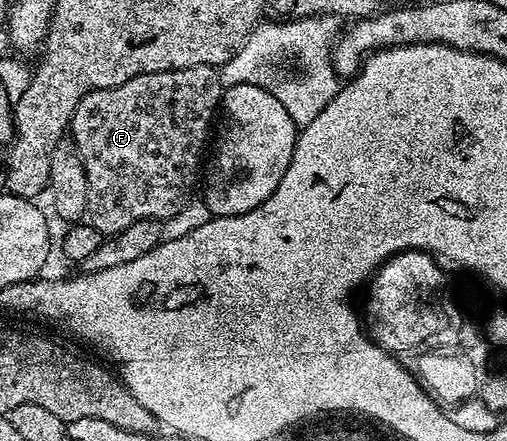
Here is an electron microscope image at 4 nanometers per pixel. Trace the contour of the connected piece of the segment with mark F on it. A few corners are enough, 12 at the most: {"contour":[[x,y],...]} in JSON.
{"contour":[[210,65],[90,91],[70,137],[110,238],[193,200]]}

